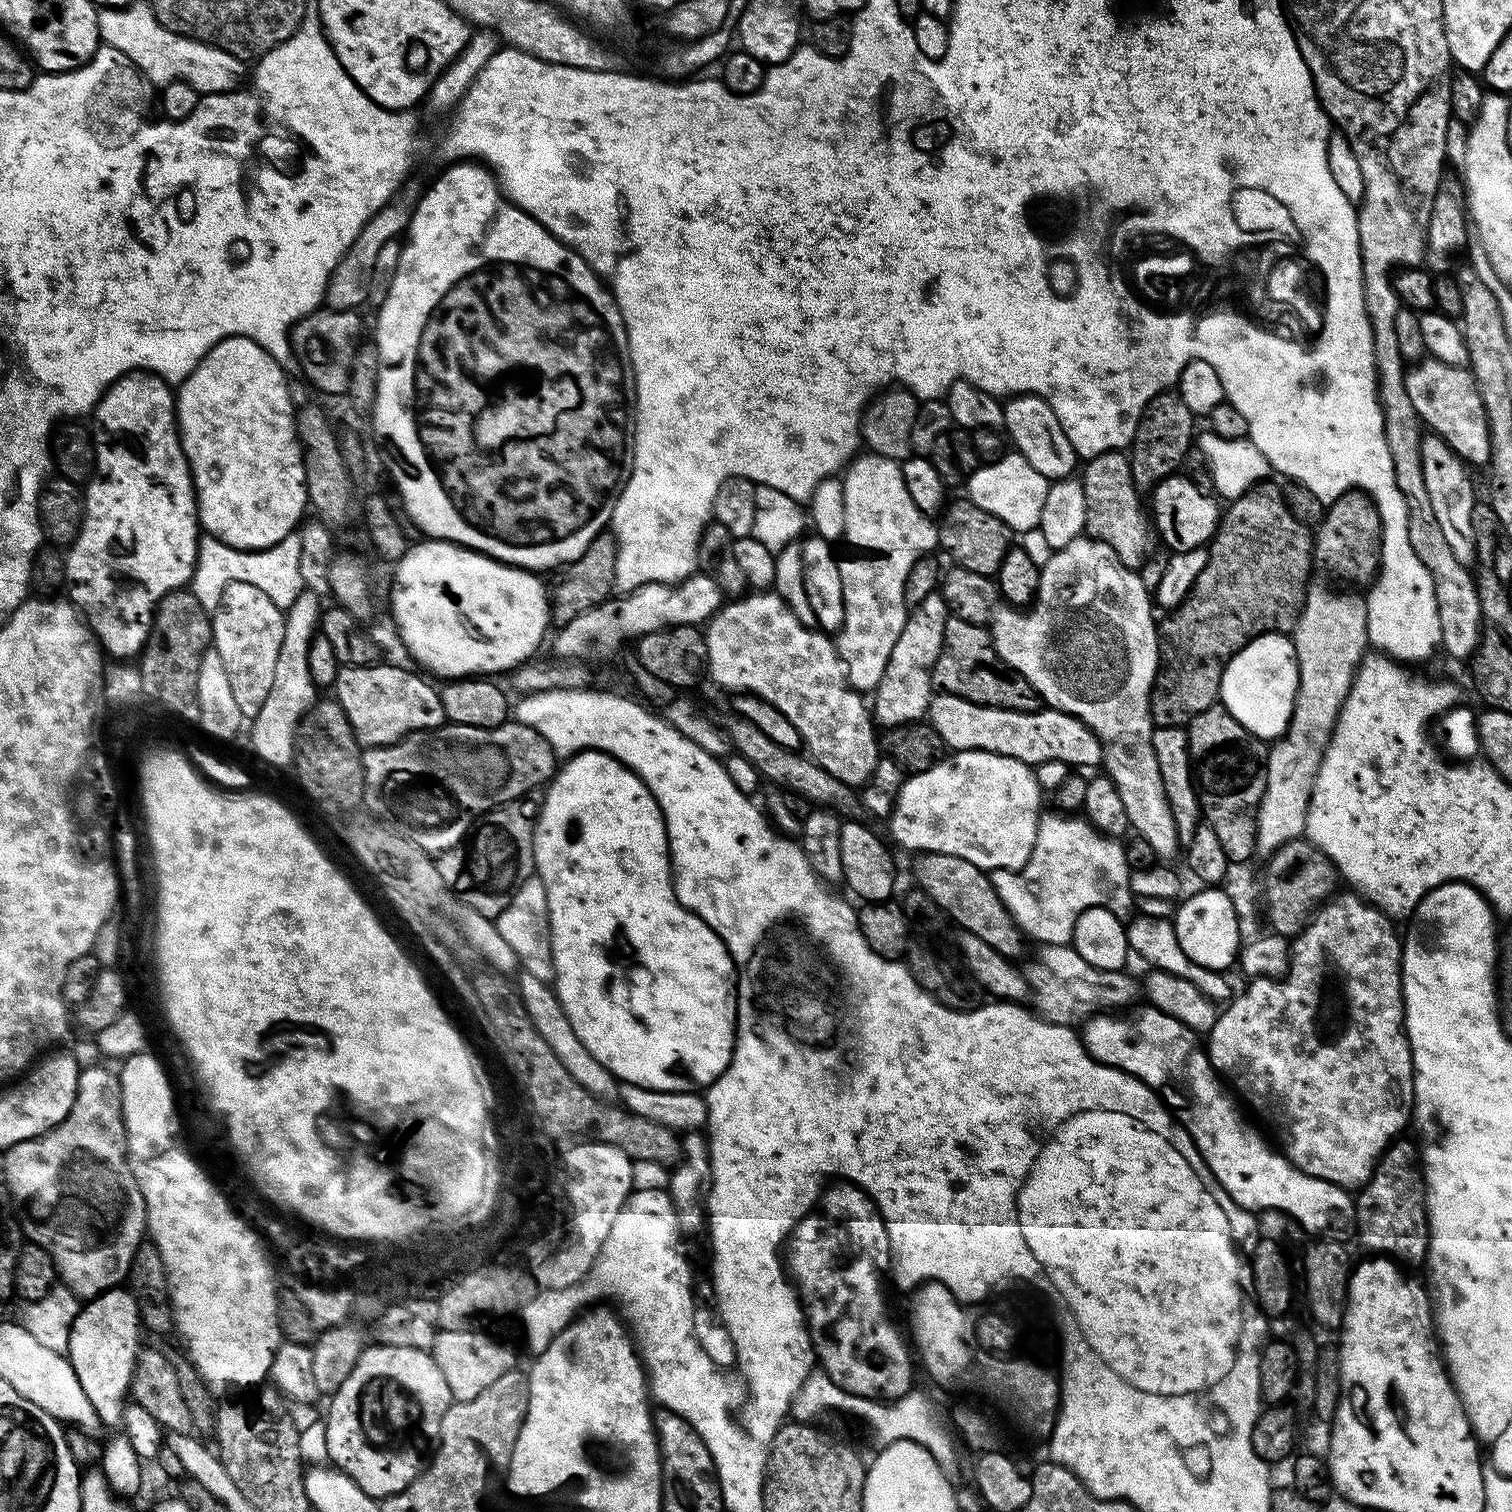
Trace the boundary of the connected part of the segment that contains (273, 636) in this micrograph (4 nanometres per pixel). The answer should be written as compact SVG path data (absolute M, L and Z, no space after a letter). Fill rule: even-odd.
M230 582L220 595L220 605L211 613L211 643L222 658L222 666L226 666L238 710L246 718L256 716L266 694L270 694L274 666L278 666L278 650L282 650L284 617L282 609L274 606L258 586L250 586L250 582Z

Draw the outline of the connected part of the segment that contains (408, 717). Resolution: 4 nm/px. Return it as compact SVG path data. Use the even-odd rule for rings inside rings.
M383 662L363 664L357 668L340 666L335 670L334 699L342 706L361 746L380 748L384 744L397 744L411 732L428 732L431 728L441 728L446 722L440 688L432 685L433 681L419 671L407 672L396 664Z

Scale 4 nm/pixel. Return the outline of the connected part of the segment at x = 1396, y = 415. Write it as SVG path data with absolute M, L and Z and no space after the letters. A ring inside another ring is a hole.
M1400 298L1394 300L1364 300L1368 317L1372 322L1372 337L1374 338L1374 358L1376 359L1376 388L1379 390L1380 407L1383 410L1384 433L1387 446L1390 449L1391 461L1394 462L1395 481L1402 496L1406 498L1407 534L1414 554L1430 571L1435 588L1435 602L1438 606L1441 645L1444 650L1456 657L1469 659L1479 644L1482 635L1480 630L1480 607L1475 586L1475 579L1454 558L1434 515L1433 507L1425 487L1421 466L1420 439L1422 437L1422 422L1414 410L1413 402L1406 393L1404 375L1406 361L1399 353L1395 318L1402 303Z

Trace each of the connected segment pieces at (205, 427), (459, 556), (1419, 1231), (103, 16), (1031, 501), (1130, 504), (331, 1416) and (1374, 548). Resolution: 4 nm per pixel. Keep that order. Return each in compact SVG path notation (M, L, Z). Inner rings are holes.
M228 336L204 355L175 393L180 445L196 486L200 527L207 535L243 552L273 548L293 535L296 523L304 516L304 507L310 504L308 487L304 485L304 453L288 397L287 378L286 369L278 366L258 342L245 336Z
M431 538L421 539L421 544L413 543L408 551L404 553L401 560L395 561L396 573L392 576L392 620L400 631L400 640L404 648L421 664L419 667L425 673L433 677L444 676L445 681L459 680L461 678L488 678L494 673L511 673L512 669L519 668L521 664L531 661L532 656L540 648L544 640L544 631L550 628L550 592L539 575L518 568L510 564L501 564L499 560L493 560L491 556L485 556L483 552L474 552L471 548L462 548L459 544L450 544L446 540L433 540Z
M1396 1142L1380 1158L1372 1179L1359 1189L1356 1200L1356 1232L1360 1240L1369 1248L1369 1253L1389 1257L1397 1262L1404 1260L1423 1261L1428 1254L1428 1198L1424 1183L1424 1169L1418 1159L1415 1143Z
M130 2L124 8L101 7L96 13L96 21L101 41L122 50L122 54L130 58L132 67L140 71L141 77L155 86L181 80L195 92L217 96L223 92L235 92L245 83L245 61L234 54L226 54L226 50L218 50L209 44L188 40L182 34L171 32L162 26L162 22L158 22L147 2Z
M1005 454L998 460L985 463L967 477L968 492L967 499L971 500L974 506L994 514L994 518L1002 518L1006 526L1010 526L1013 533L1028 532L1039 525L1042 518L1042 502L1046 502L1046 494L1050 481L1026 458L1019 454Z
M1123 451L1098 454L1083 465L1084 493L1086 494L1086 522L1084 532L1093 540L1106 542L1114 554L1130 569L1139 569L1153 551L1148 541L1150 520L1140 509L1140 496L1132 477L1131 459ZM1140 495L1140 496L1139 496ZM1145 516L1145 517L1144 517ZM1152 548L1152 549L1151 549Z
M376 1342L376 1345L365 1347L364 1353L358 1358L358 1362L354 1366L354 1370L350 1370L350 1378L346 1378L346 1382L342 1382L342 1386L330 1397L332 1404L328 1408L328 1416L324 1420L326 1426L326 1446L328 1447L328 1460L339 1471L344 1472L359 1486L367 1496L373 1498L383 1498L393 1496L402 1490L406 1490L410 1486L410 1482L414 1482L414 1478L418 1478L426 1467L426 1461L431 1457L439 1439L440 1427L442 1426L442 1418L446 1414L446 1410L454 1403L450 1394L450 1386L446 1386L446 1378L442 1378L442 1370L438 1370L436 1360L431 1351L425 1350L423 1347L411 1348L410 1346L398 1346L397 1344L386 1344Z
M1353 490L1342 494L1327 505L1328 513L1314 532L1314 560L1332 576L1349 580L1349 585L1371 585L1381 571L1382 533L1380 515L1372 499L1364 492Z

